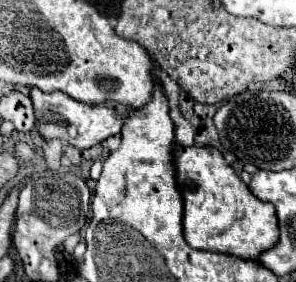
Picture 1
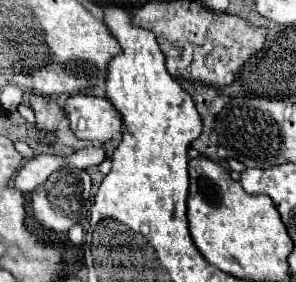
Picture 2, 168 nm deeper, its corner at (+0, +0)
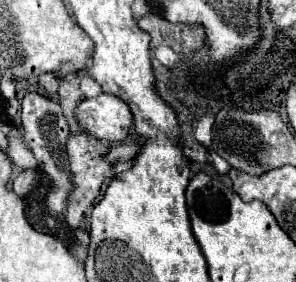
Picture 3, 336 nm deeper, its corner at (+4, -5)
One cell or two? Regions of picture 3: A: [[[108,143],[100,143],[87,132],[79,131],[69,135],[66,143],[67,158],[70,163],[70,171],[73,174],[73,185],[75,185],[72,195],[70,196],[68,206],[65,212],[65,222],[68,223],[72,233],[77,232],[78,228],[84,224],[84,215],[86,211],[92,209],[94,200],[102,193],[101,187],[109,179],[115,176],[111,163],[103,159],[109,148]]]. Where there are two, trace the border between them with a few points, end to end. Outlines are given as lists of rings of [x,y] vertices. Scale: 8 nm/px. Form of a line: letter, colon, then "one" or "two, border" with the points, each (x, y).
A: one

